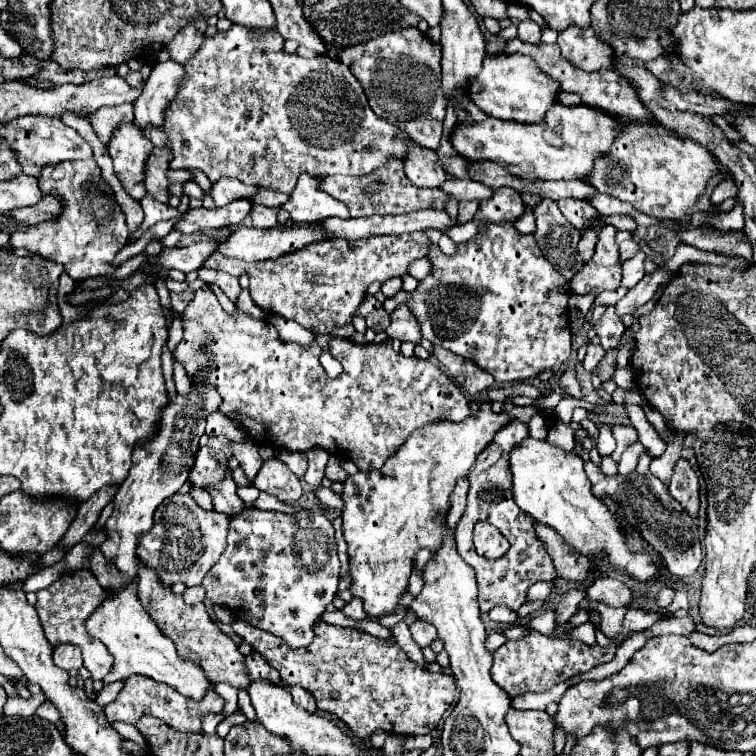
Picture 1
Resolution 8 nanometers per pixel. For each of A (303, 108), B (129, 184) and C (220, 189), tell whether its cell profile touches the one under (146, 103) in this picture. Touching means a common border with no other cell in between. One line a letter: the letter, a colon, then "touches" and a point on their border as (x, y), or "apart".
A: touches (169, 102)
B: touches (137, 125)
C: apart

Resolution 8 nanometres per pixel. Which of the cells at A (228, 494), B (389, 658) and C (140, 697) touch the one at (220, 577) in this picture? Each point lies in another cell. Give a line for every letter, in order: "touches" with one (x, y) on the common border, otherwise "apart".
A: touches (238, 513)
B: touches (279, 636)
C: apart

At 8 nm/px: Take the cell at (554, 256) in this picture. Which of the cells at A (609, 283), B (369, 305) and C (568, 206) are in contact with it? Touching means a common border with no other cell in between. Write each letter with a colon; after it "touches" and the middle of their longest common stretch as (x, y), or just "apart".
A: touches (577, 271)
B: apart
C: touches (567, 219)

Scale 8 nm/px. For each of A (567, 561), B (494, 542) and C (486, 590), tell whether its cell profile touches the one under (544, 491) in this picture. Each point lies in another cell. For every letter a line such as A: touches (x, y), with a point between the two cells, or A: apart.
A: touches (563, 538)
B: apart
C: touches (511, 482)

